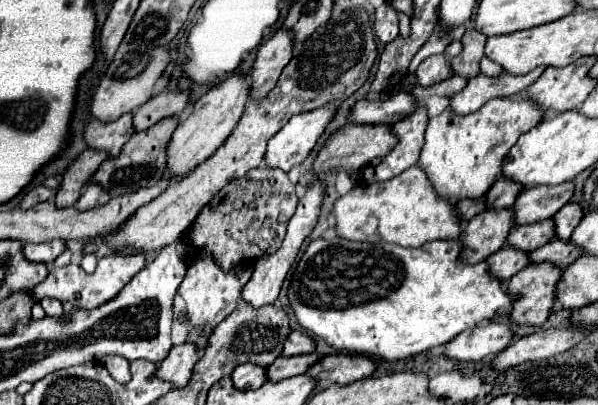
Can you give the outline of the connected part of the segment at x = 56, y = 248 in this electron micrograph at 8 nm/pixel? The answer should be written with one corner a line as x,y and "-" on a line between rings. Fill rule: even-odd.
46,241
46,243
28,243
24,245
24,257
28,261
40,261
40,263
50,263
54,261
62,251
66,249
64,241

